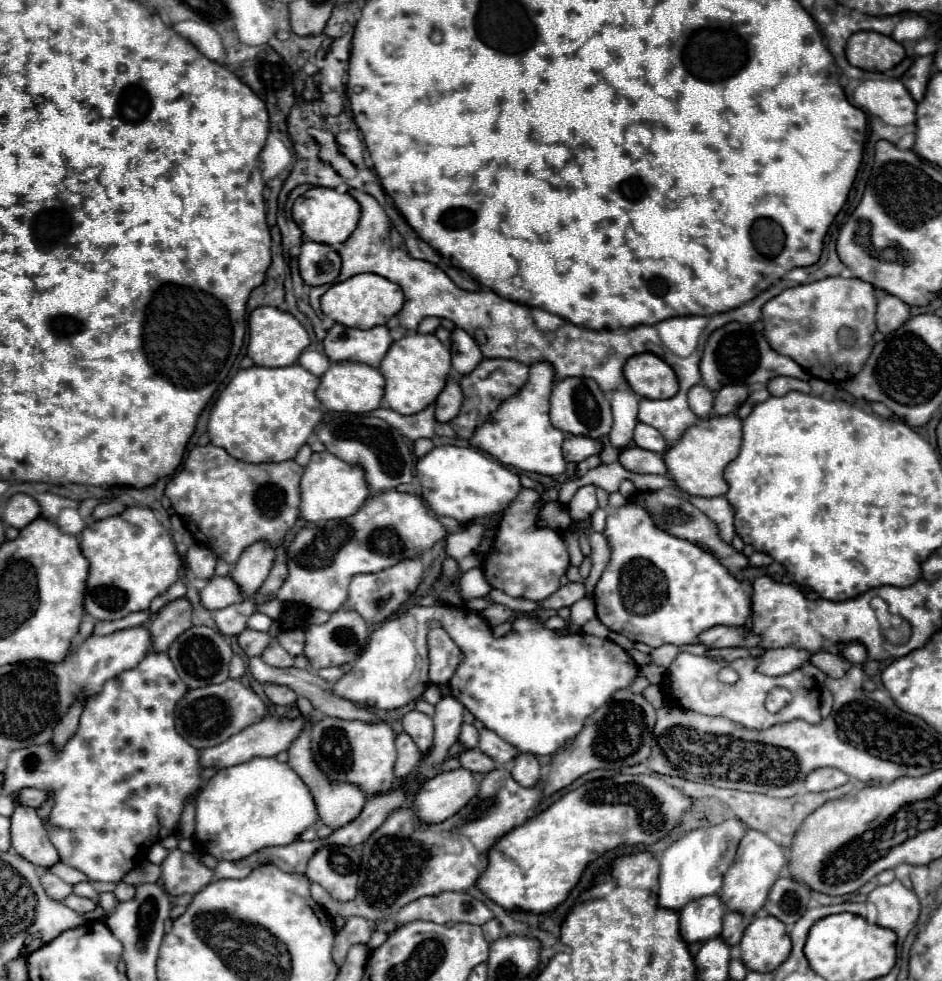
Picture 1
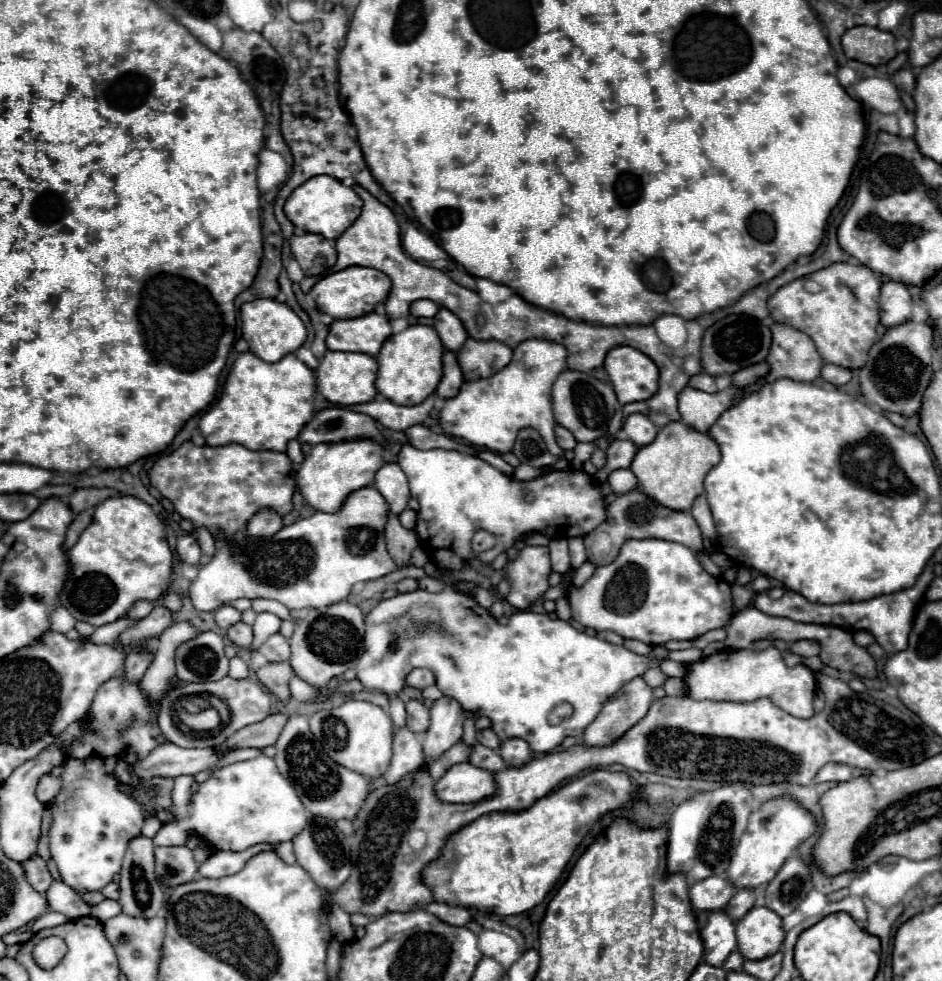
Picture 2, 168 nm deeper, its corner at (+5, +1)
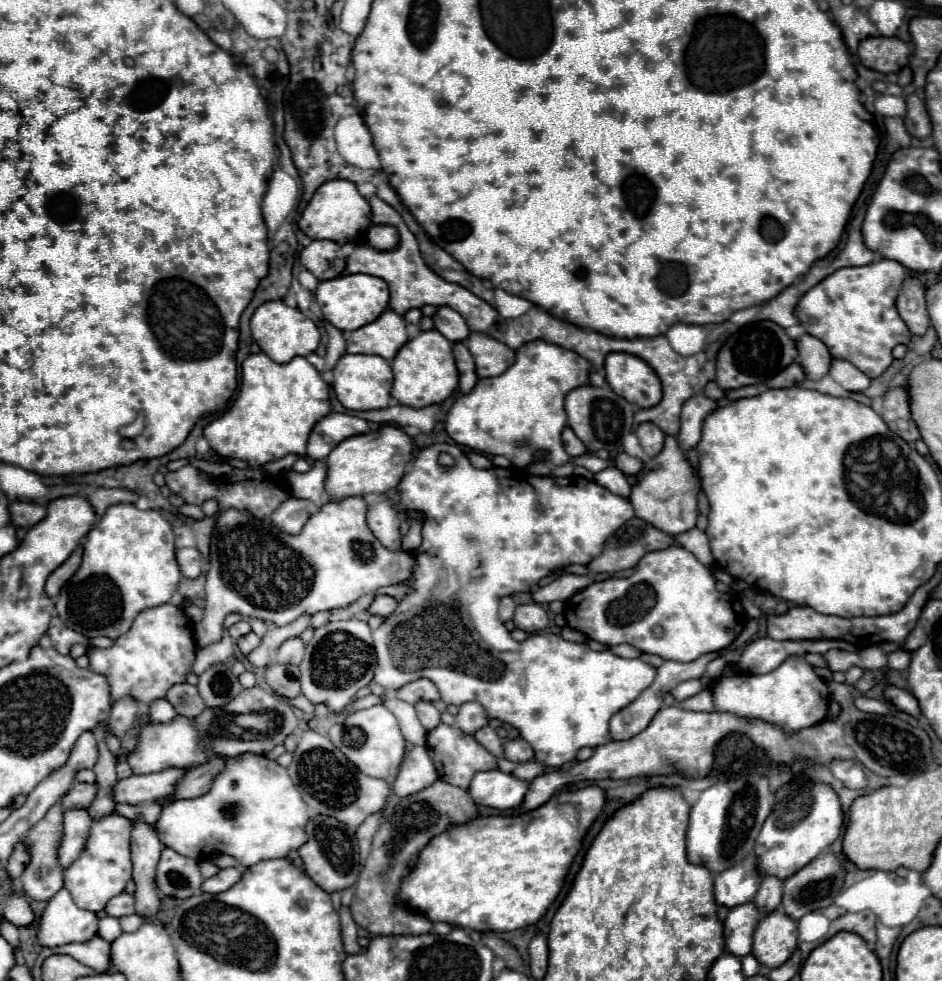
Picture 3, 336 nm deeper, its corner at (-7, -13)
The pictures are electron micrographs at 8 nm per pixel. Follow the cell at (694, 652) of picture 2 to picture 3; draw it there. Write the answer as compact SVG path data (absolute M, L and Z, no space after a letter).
M716 658L716 660L712 660L708 666L706 666L706 676L708 678L720 678L722 676L722 672L724 672L724 668L726 668L726 658Z

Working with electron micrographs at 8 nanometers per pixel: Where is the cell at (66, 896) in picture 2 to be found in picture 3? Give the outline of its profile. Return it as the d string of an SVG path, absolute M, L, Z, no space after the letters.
M60 890L46 906L42 918L38 920L38 942L42 946L62 946L68 942L86 942L86 938L92 938L98 932L98 916L94 912L82 910L74 904L68 890Z

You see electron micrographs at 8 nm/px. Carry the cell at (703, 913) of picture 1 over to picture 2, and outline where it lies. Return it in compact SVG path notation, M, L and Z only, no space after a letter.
M710 876L710 880L702 880L702 884L692 884L690 900L694 910L722 910L728 900L734 896L736 888L722 876Z

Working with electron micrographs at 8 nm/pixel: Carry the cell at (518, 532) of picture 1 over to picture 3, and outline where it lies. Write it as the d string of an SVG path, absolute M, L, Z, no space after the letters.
M522 604L516 608L512 620L516 628L532 634L548 626L548 612L540 604Z

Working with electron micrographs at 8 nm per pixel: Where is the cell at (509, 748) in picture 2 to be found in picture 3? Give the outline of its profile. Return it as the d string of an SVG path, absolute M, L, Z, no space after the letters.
M516 738L516 740L506 740L506 742L504 742L504 756L506 756L510 762L522 764L522 762L534 760L534 750L532 750L532 746L530 746L526 740Z

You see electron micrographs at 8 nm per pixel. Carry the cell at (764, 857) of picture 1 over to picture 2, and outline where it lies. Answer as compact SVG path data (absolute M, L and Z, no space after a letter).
M778 796L764 802L756 812L750 814L750 822L742 840L736 848L736 856L728 868L728 880L736 888L758 888L774 878L774 872L786 862L786 858L816 832L818 824L812 812L790 796Z

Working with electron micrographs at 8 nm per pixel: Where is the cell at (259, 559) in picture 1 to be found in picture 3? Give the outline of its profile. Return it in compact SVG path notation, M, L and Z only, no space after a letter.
M290 498L274 514L270 516L270 522L284 534L296 536L300 534L302 526L310 518L310 512L314 512L314 504L310 500L300 500L300 498Z

